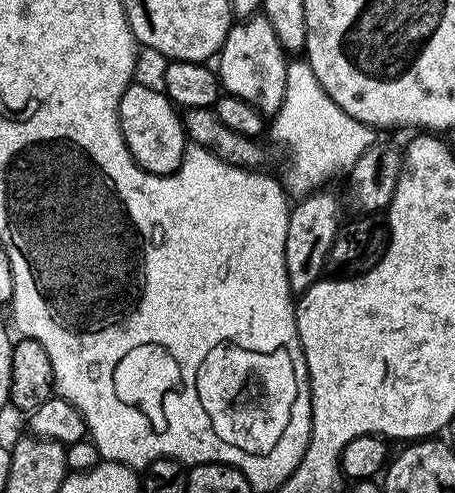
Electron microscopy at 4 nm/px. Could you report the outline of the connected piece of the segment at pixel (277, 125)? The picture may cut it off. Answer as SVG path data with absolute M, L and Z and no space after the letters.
M293 58L285 66L285 93L281 108L272 117L271 132L273 128L273 140L285 147L289 155L289 161L285 164L285 176L283 175L283 187L290 197L300 198L326 187L325 184L332 176L348 173L349 169L359 162L359 154L367 150L375 143L374 129L368 124L351 118L339 106L335 106L332 98L325 93L323 86L319 86L319 78L315 78L315 70L311 70L308 59Z

